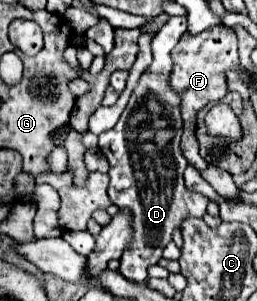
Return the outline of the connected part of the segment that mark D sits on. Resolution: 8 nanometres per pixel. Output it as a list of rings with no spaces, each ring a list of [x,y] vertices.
[[[171,16],[155,34],[151,42],[151,66],[141,74],[115,128],[99,134],[99,148],[111,164],[109,198],[119,210],[127,210],[133,216],[133,240],[127,244],[119,268],[119,274],[131,282],[145,282],[149,264],[161,260],[161,252],[171,242],[173,230],[181,226],[185,216],[201,218],[209,204],[209,198],[185,188],[183,170],[187,168],[187,158],[181,152],[181,98],[169,84],[169,74],[173,70],[171,50],[177,46],[185,30],[187,18]]]

